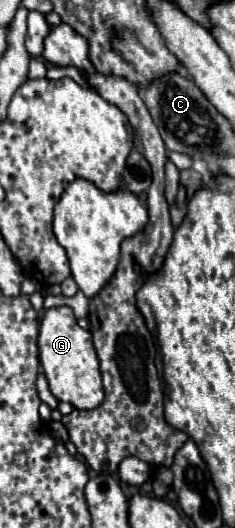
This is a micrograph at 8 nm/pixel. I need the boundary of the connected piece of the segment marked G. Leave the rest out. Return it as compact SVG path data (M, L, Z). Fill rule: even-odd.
M60 306L60 308L50 308L46 312L44 320L40 322L38 348L40 348L42 372L48 378L50 392L60 402L68 402L80 410L92 410L102 404L104 388L100 376L100 360L94 350L92 334L78 326L72 308Z

